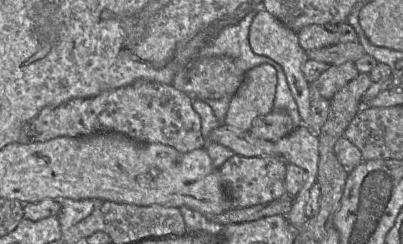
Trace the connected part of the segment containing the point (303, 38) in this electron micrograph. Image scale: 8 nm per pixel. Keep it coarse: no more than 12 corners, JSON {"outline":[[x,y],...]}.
{"outline":[[348,22],[311,24],[297,35],[305,51],[358,42]]}

